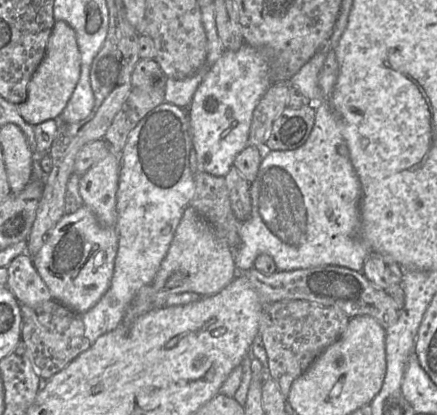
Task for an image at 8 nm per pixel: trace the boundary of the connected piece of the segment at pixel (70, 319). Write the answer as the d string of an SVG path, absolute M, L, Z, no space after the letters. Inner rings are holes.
M50 299L36 306L20 304L22 325L21 341L35 373L48 380L64 369L79 354L87 350L91 343L84 333L81 315L63 304Z

